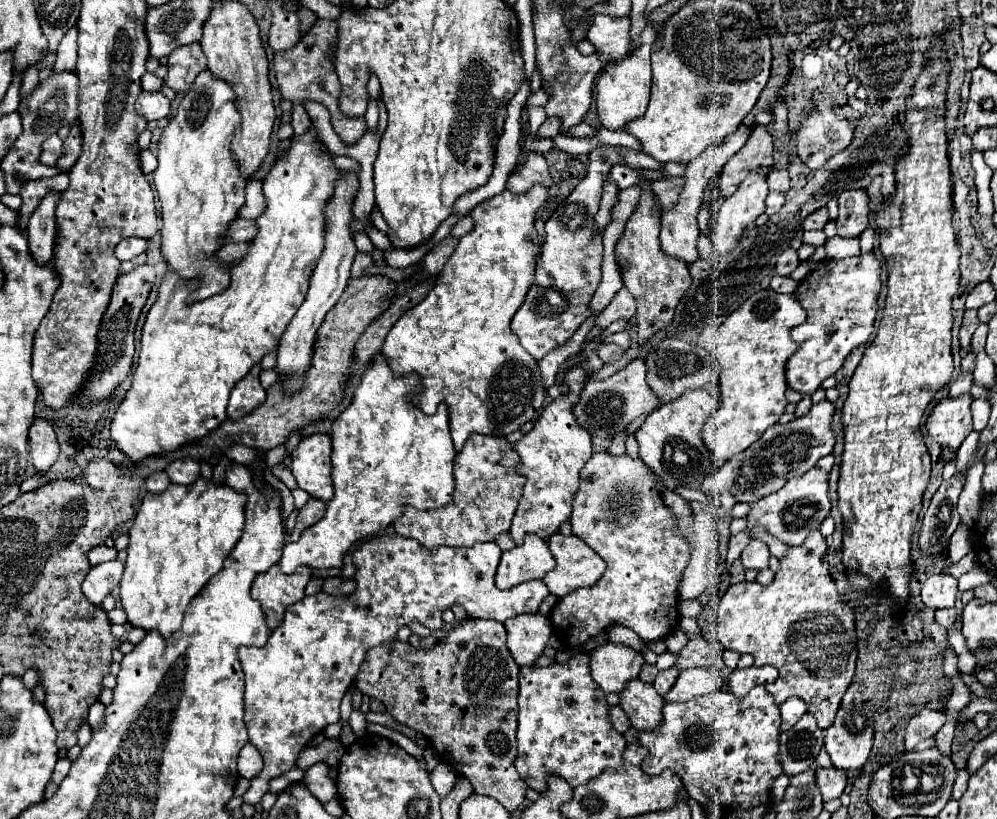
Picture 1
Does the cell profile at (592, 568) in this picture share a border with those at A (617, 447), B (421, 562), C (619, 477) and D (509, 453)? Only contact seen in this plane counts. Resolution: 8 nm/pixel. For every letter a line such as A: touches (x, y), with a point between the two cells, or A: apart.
A: apart
B: touches (546, 586)
C: touches (597, 555)
D: apart

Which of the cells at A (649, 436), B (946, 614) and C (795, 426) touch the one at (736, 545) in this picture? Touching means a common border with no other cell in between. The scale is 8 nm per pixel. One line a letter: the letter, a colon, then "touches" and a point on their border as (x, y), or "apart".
A: apart
B: apart
C: touches (783, 485)

